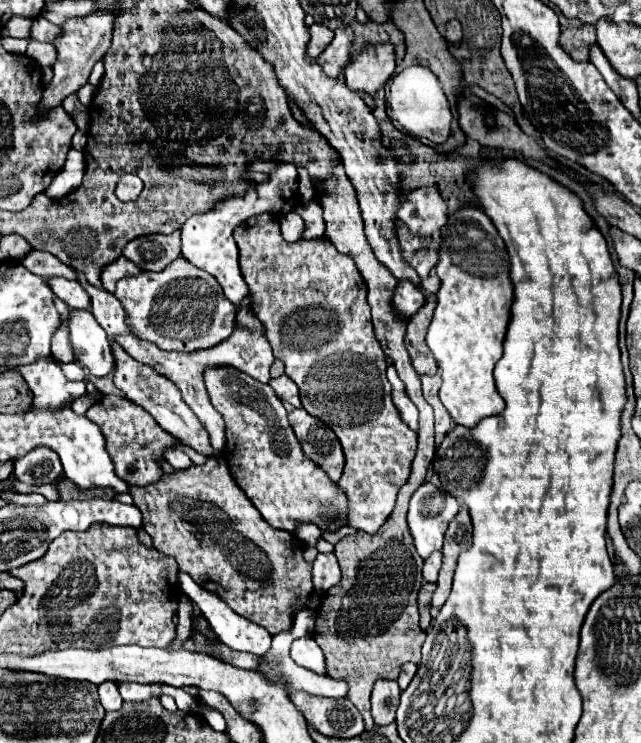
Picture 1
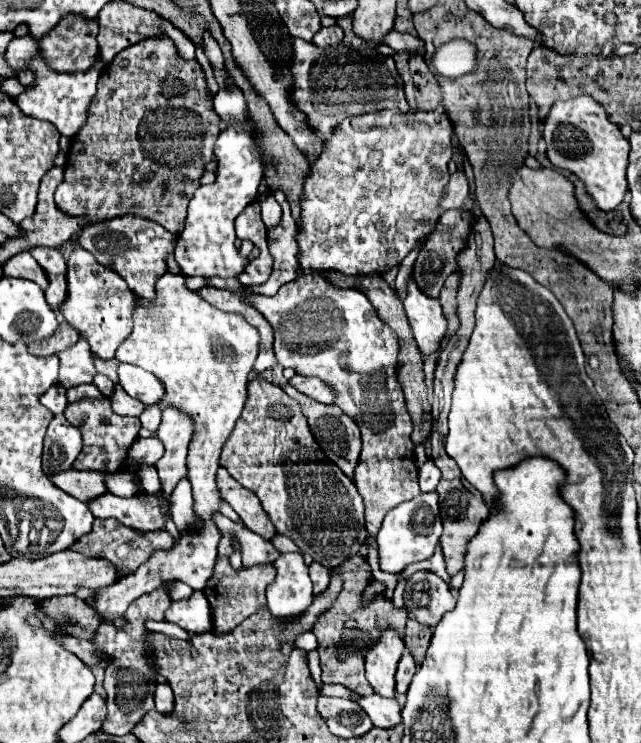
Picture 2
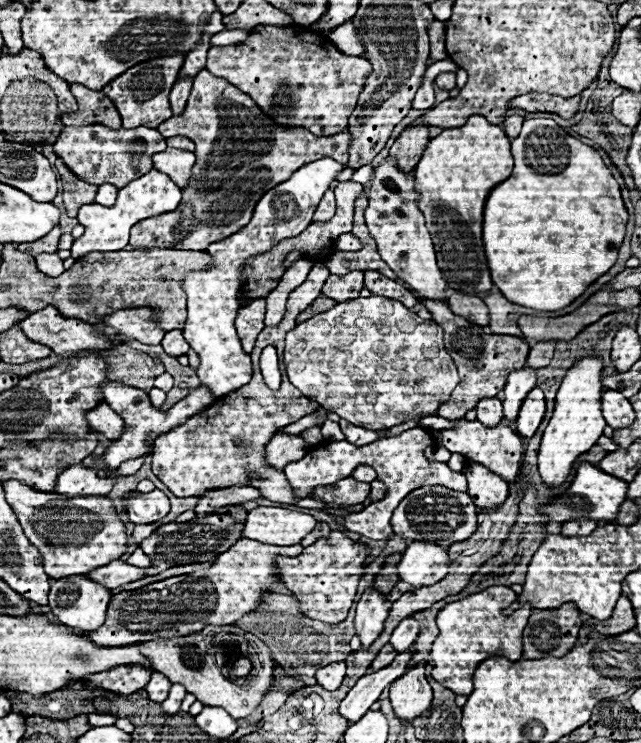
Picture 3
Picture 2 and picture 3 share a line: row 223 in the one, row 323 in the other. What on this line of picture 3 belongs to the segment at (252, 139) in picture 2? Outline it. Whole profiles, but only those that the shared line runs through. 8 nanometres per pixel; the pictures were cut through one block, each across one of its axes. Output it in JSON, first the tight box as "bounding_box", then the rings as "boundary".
{"bounding_box":[184,158,344,398],"boundary":[[[320,158],[296,170],[290,180],[282,182],[268,190],[254,208],[254,216],[248,226],[240,228],[236,234],[222,238],[208,246],[208,254],[214,258],[214,268],[206,272],[206,278],[196,278],[196,272],[190,272],[184,280],[184,290],[188,294],[188,320],[184,326],[184,338],[190,348],[200,358],[198,378],[212,392],[214,398],[222,398],[232,390],[248,384],[252,378],[252,360],[242,350],[240,338],[236,336],[234,318],[236,318],[236,292],[240,288],[240,276],[244,264],[258,254],[272,250],[278,242],[288,240],[304,232],[312,224],[312,216],[324,196],[330,190],[330,184],[344,170],[344,164],[332,158]]]}

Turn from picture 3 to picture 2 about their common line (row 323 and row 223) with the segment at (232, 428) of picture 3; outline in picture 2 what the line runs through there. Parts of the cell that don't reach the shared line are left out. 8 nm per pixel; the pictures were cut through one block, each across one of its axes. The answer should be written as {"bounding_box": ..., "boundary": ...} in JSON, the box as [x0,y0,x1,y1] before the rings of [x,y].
{"bounding_box":[248,192,304,296],"boundary":[[[274,192],[274,198],[282,206],[280,226],[276,226],[274,230],[268,232],[268,246],[270,246],[270,254],[274,258],[274,268],[272,268],[270,278],[264,284],[248,288],[252,292],[260,292],[266,296],[274,296],[280,286],[284,286],[286,282],[292,282],[304,274],[304,272],[300,272],[300,260],[296,260],[296,252],[298,252],[296,222],[290,214],[290,204],[282,192]]]}

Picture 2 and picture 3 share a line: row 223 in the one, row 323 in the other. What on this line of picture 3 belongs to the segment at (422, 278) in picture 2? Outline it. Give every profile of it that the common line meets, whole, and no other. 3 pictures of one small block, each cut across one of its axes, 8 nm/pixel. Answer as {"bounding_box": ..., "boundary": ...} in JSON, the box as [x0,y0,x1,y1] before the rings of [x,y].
{"bounding_box":[424,302,530,420],"boundary":[[[424,302],[426,308],[432,312],[432,318],[442,326],[444,330],[444,344],[448,346],[448,352],[452,354],[458,372],[460,372],[460,384],[452,392],[452,398],[446,402],[446,406],[440,406],[438,414],[442,412],[442,418],[456,420],[462,418],[468,410],[472,410],[482,398],[494,398],[498,392],[506,386],[506,376],[514,370],[524,368],[530,346],[518,338],[518,336],[506,336],[506,334],[486,334],[482,326],[476,326],[456,314],[450,312],[450,308],[442,302]]]}

